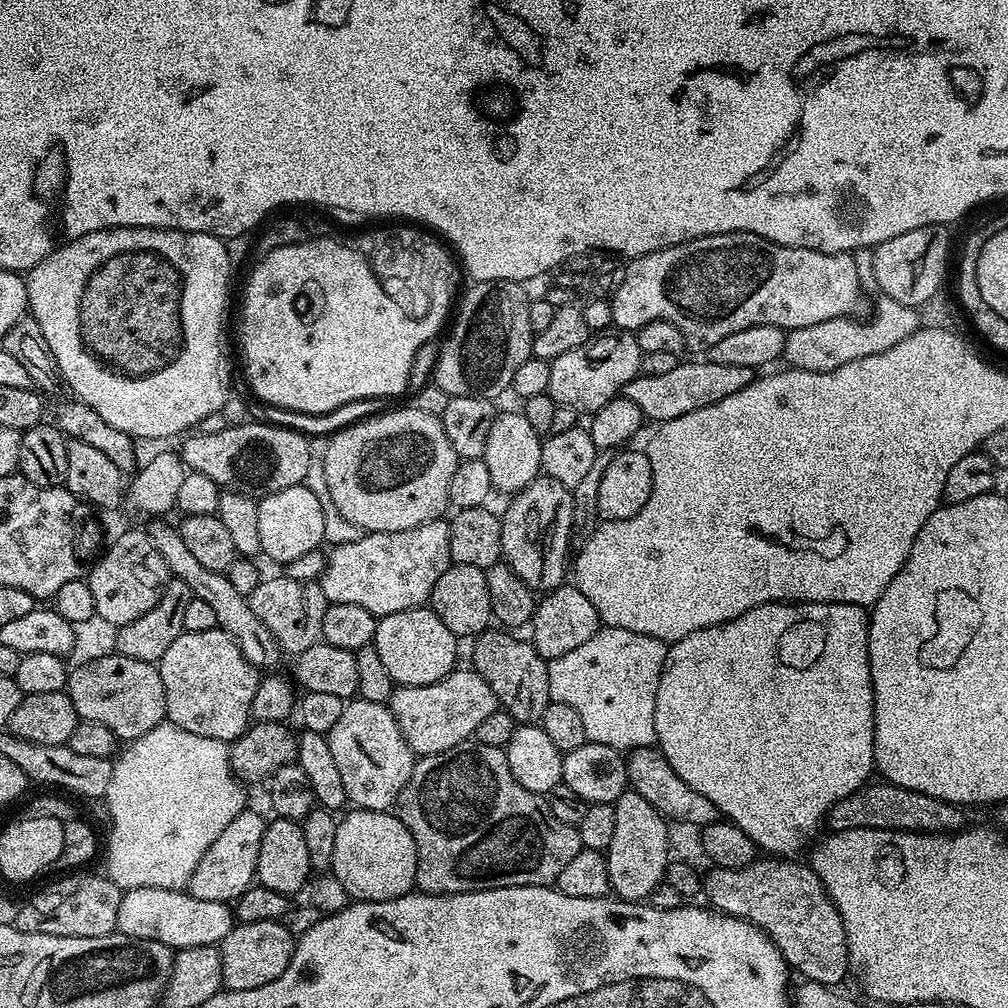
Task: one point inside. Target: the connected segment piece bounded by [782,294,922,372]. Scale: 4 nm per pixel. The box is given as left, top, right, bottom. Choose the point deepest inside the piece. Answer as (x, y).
(822, 348)

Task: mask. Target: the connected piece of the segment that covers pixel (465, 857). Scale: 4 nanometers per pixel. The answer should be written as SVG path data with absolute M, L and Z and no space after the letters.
M475 742L462 743L442 754L419 757L412 765L410 782L406 782L402 794L396 799L394 815L404 823L406 830L410 830L416 843L416 853L418 854L416 888L421 892L427 892L430 896L449 896L450 894L477 892L487 888L509 888L510 886L538 886L539 884L552 886L555 885L558 874L562 874L562 869L574 859L574 854L578 854L582 847L579 827L567 825L561 819L557 819L551 813L551 808L543 795L526 790L526 786L522 786L522 782L518 782L518 778L514 778L514 774L510 774L510 762L505 749L482 746Z

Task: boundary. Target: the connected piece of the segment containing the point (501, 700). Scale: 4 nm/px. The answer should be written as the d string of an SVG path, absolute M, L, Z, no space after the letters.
M489 630L480 633L471 641L471 667L494 690L496 703L516 719L517 725L539 725L546 706L553 701L550 694L550 674L548 661L538 654L538 650L527 639L519 640L519 635L508 630Z

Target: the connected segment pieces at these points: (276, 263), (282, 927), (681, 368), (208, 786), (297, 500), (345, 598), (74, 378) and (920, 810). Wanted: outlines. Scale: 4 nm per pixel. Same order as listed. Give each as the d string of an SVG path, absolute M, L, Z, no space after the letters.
M327 239L282 246L257 261L244 288L240 352L244 355L244 372L257 396L255 399L274 408L289 408L291 412L332 412L352 400L398 395L412 376L412 363L420 347L439 334L450 311L450 304L437 302L424 324L404 320L404 316L392 308L388 296L376 288L376 280L368 276L364 260Z
M278 920L266 922L237 923L218 945L222 958L222 982L230 992L258 990L266 982L275 982L290 966L290 958L296 949L297 937L287 928L287 923Z
M701 358L697 364L681 362L666 374L657 376L635 376L623 390L623 396L649 420L663 422L682 418L682 414L690 414L694 410L702 410L702 406L714 406L714 402L722 402L722 398L730 398L730 394L738 394L754 379L753 369L746 366L722 366L718 362Z
M165 722L157 726L154 730L150 730L150 734L142 734L142 738L131 741L125 748L128 749L125 752L123 749L115 757L110 776L108 795L106 797L108 816L112 819L112 833L108 836L108 869L106 869L106 875L121 890L130 888L187 889L188 879L192 876L194 866L198 866L202 854L206 854L206 850L210 850L210 842L214 842L214 838L218 838L218 834L222 834L222 830L226 830L226 826L230 826L230 822L234 822L237 814L245 811L246 808L246 804L244 804L244 792L240 789L243 788L241 781L237 780L236 775L232 773L232 763L228 757L230 751L229 745L222 740L202 738L202 734L190 734L178 726Z
M307 483L290 486L286 490L267 493L258 503L258 535L262 537L261 553L272 560L277 560L280 566L294 562L294 558L302 558L309 550L321 547L324 540L324 504L325 501L316 497L316 492L308 488Z
M441 518L410 530L360 534L357 540L348 540L345 544L338 545L333 552L327 553L328 564L318 581L324 597L328 599L329 604L350 602L354 606L363 606L378 618L389 616L398 610L410 610L427 605L431 601L438 578L442 578L442 574L446 574L446 570L454 562L450 554L448 525L449 521Z
M107 228L61 244L45 260L28 269L28 312L41 327L63 383L72 387L76 395L73 397L79 403L93 408L102 417L102 422L110 422L114 430L122 430L122 434L137 441L164 440L167 436L195 429L206 414L214 414L225 407L228 400L228 360L224 357L224 307L228 304L228 287L232 284L232 260L224 244L227 243L221 237L205 232L179 232L173 228Z
M869 782L852 796L840 801L826 817L829 829L832 832L841 832L855 828L877 828L891 832L938 832L941 834L964 831L965 809L961 805L942 802L938 798L927 796L918 790L903 788L897 784L879 783Z

